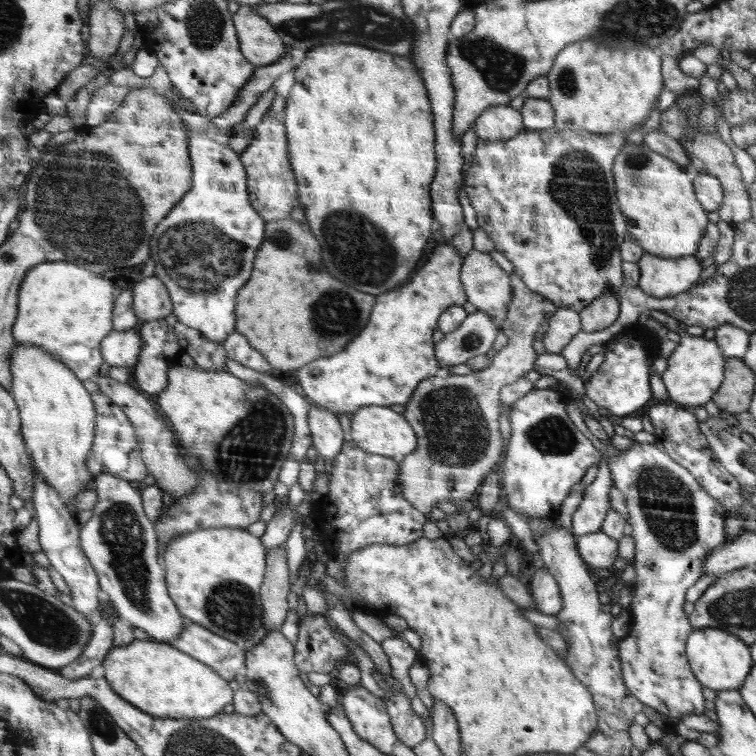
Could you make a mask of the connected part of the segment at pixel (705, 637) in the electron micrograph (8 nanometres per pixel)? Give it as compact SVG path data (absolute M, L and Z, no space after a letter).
M706 628L694 631L686 644L686 657L698 680L706 688L714 691L729 691L739 689L752 671L750 660L750 646L732 633L722 629Z

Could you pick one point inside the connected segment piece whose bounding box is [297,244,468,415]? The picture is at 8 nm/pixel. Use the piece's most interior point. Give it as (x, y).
(394, 353)

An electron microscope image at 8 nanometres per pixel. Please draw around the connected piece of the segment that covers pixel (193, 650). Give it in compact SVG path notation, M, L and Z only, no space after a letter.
M190 622L172 646L231 681L245 671L245 650L236 642Z

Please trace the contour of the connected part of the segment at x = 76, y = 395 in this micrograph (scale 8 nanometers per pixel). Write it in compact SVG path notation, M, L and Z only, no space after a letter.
M18 342L12 357L12 368L15 378L13 394L21 407L25 441L35 462L35 468L43 474L44 478L47 478L48 484L58 490L66 506L72 509L75 498L83 490L94 487L96 481L94 473L89 469L89 458L97 438L97 414L99 413L93 394L88 392L84 381L70 365L37 344L19 344Z

